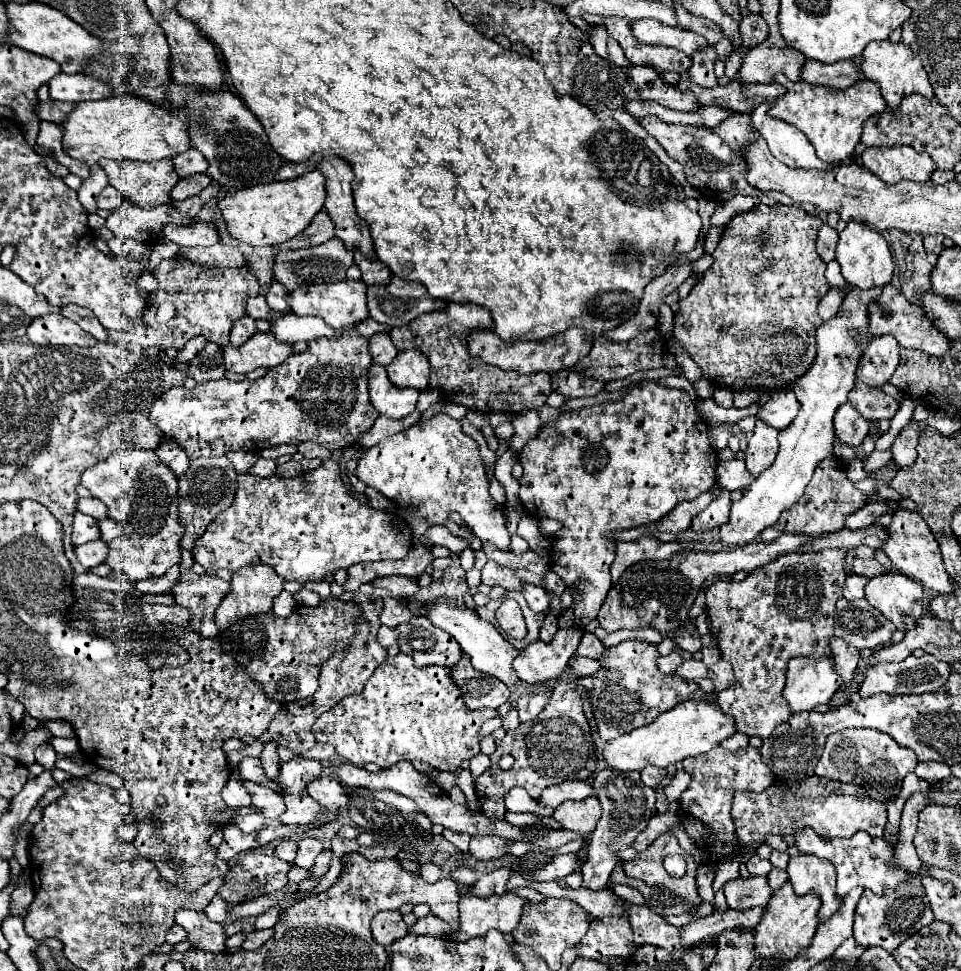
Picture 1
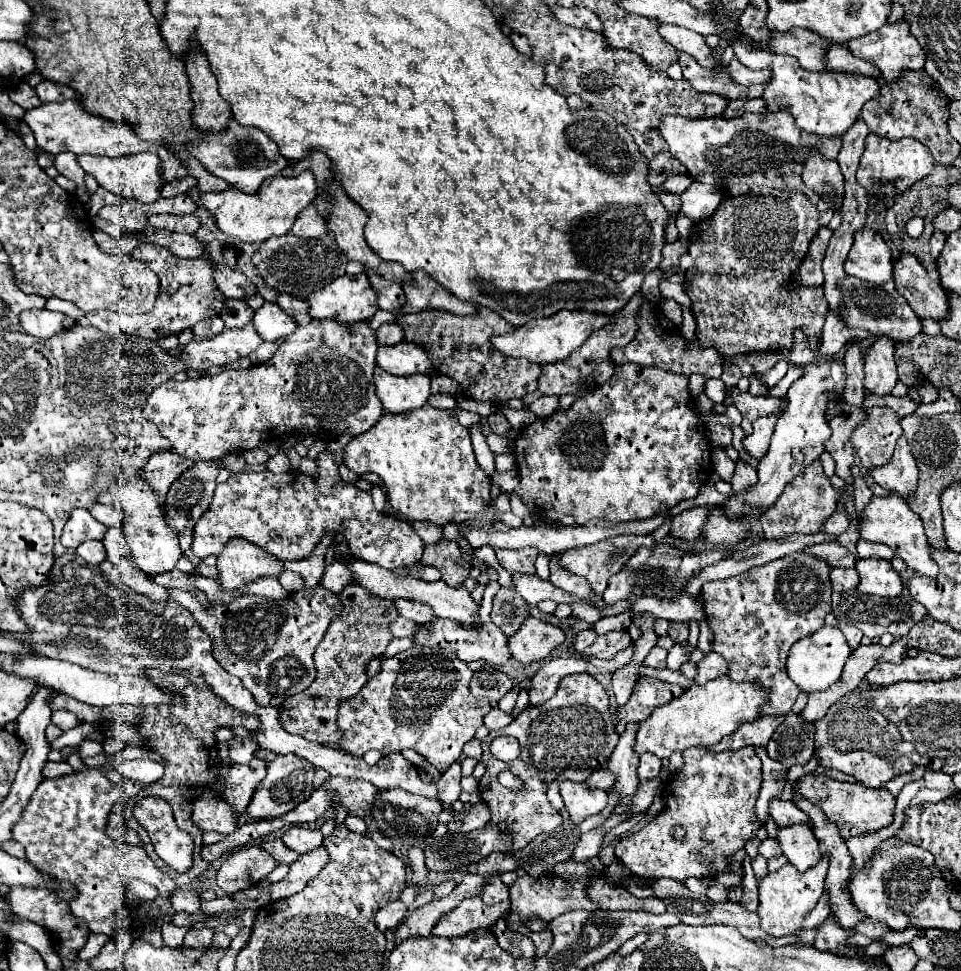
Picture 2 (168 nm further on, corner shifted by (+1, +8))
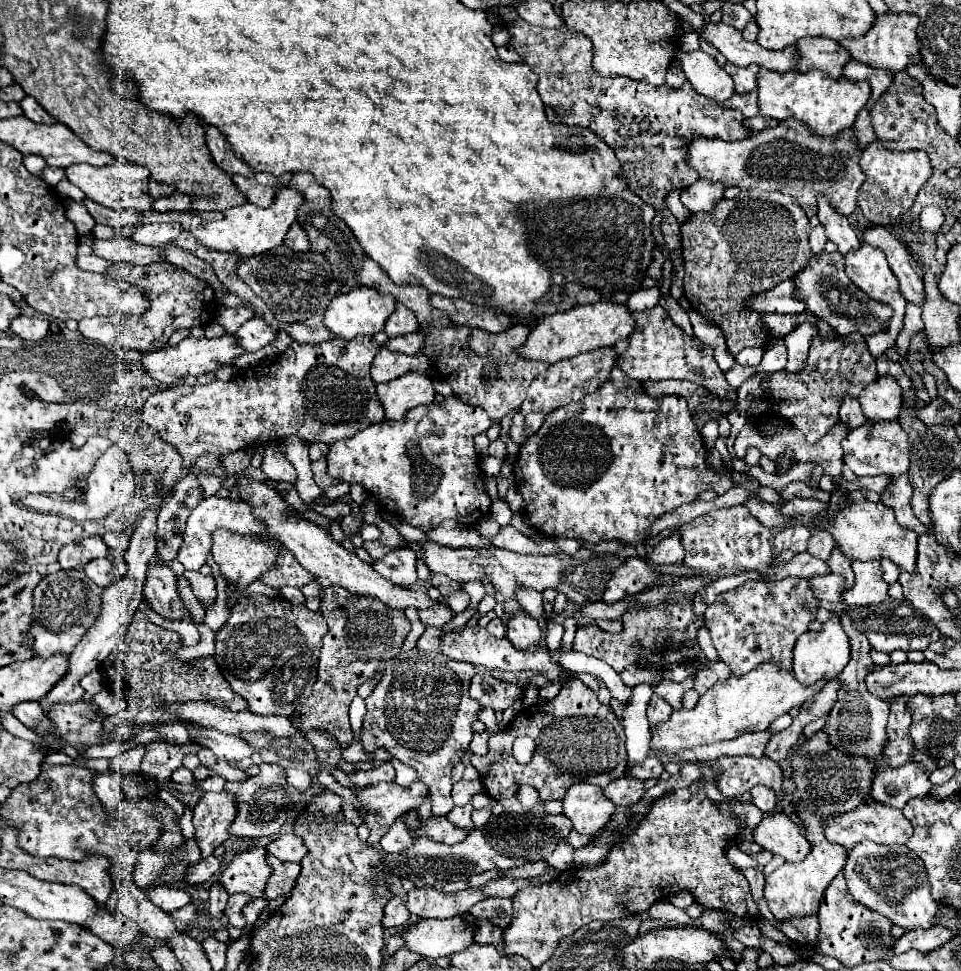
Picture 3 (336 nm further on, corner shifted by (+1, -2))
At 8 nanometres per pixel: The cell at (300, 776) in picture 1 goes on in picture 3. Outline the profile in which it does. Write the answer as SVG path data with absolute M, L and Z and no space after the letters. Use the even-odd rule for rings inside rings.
M263 763L259 775L249 777L243 783L227 783L225 789L233 791L237 795L239 813L237 813L235 823L229 827L229 833L239 835L241 839L259 839L259 837L277 835L279 829L293 815L297 815L303 809L303 805L307 803L303 793L299 793L293 785L287 783L285 769L281 765L277 765L277 763L273 763L273 765Z

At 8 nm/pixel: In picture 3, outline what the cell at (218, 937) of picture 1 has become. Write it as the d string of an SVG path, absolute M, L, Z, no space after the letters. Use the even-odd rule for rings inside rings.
M159 885L159 887L151 887L147 891L147 897L159 905L165 913L173 913L185 905L189 905L193 899L187 891L175 887L175 885Z

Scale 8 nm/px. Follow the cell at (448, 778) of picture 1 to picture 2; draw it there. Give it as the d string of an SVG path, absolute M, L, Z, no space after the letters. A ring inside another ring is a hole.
M455 761L439 779L437 783L437 791L439 791L439 801L443 803L443 811L439 815L439 821L442 824L451 823L455 821L453 817L453 803L459 799L459 793L461 793L461 765L459 761Z

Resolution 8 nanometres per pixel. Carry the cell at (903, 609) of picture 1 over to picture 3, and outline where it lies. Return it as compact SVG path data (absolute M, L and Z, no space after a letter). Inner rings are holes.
M853 561L855 585L843 599L847 605L875 605L887 599L889 585L883 581L879 561Z

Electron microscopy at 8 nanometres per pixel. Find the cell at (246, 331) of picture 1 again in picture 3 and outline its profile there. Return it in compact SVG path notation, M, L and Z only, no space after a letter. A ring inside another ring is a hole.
M221 307L219 315L217 315L217 323L225 327L227 333L235 333L245 321L249 321L255 313L247 307L237 307L237 309L229 309L229 307Z

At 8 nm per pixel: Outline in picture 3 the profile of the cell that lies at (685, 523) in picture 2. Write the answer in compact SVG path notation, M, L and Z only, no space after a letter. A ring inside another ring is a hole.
M673 533L673 535L661 539L653 547L651 555L647 555L647 561L657 563L657 565L669 565L669 563L679 563L683 555L685 555L685 549L681 545L681 535Z

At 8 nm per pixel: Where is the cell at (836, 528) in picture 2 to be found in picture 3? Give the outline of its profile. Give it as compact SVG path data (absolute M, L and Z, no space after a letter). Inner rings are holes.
M815 529L813 537L809 539L809 553L813 553L815 557L819 559L829 559L831 557L831 551L835 547L835 541L833 541L833 535L827 531L827 529Z

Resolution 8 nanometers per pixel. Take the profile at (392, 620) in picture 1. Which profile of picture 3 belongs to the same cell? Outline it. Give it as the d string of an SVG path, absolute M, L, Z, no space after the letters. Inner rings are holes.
M441 603L441 605L435 605L431 609L423 609L419 611L419 621L425 625L425 627L443 627L445 621L449 621L455 613L451 611L449 605Z

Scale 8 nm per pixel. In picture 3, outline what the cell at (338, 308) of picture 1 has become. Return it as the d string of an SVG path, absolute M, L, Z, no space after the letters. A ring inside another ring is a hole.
M355 287L349 293L339 293L333 297L329 307L323 313L323 323L325 327L339 339L353 339L357 335L375 335L377 331L383 329L385 319L393 313L395 299L389 295L377 293L373 287Z

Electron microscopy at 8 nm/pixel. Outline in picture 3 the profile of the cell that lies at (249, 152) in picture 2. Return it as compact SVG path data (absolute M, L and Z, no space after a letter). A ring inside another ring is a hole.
M255 171L253 177L237 175L237 177L231 177L231 179L237 185L237 189L241 193L245 193L247 201L257 205L257 207L269 207L273 203L275 193L283 187L281 181L275 175L261 173L261 171Z

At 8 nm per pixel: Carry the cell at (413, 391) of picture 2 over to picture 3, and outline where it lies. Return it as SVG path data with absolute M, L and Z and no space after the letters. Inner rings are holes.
M413 371L395 381L377 385L377 397L385 409L385 417L401 421L409 409L433 403L435 391L427 375Z

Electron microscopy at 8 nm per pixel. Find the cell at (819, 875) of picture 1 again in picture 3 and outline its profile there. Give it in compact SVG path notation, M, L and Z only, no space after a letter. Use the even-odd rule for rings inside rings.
M785 813L765 817L753 831L753 837L755 843L759 843L763 849L793 863L803 861L811 849L799 827Z

